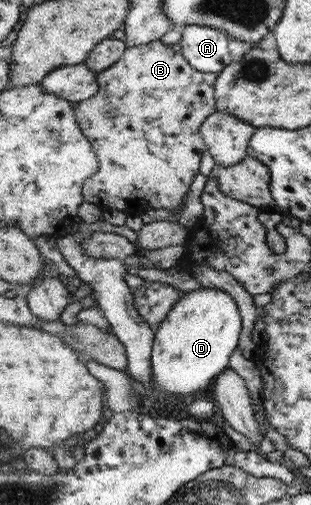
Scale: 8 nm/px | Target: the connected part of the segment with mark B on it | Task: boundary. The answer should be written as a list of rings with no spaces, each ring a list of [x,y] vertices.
[[[161,40],[126,48],[112,67],[98,75],[98,94],[76,106],[79,122],[100,156],[100,171],[84,183],[85,203],[123,212],[180,207],[200,168],[200,158],[206,152],[200,130],[208,116],[216,111],[217,78],[217,73],[192,68],[180,51],[174,52]]]

